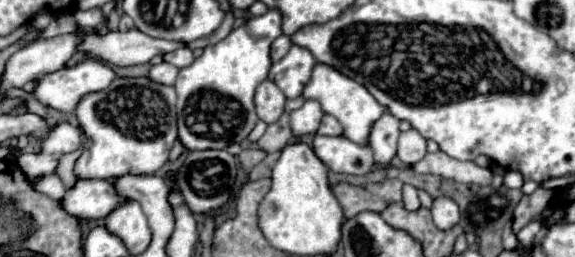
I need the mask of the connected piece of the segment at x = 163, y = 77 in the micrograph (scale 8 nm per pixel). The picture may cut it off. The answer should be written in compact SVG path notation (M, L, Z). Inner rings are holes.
M160 63L160 65L152 65L148 77L154 79L154 83L174 85L176 83L176 75L178 75L178 67L174 67L170 63Z

